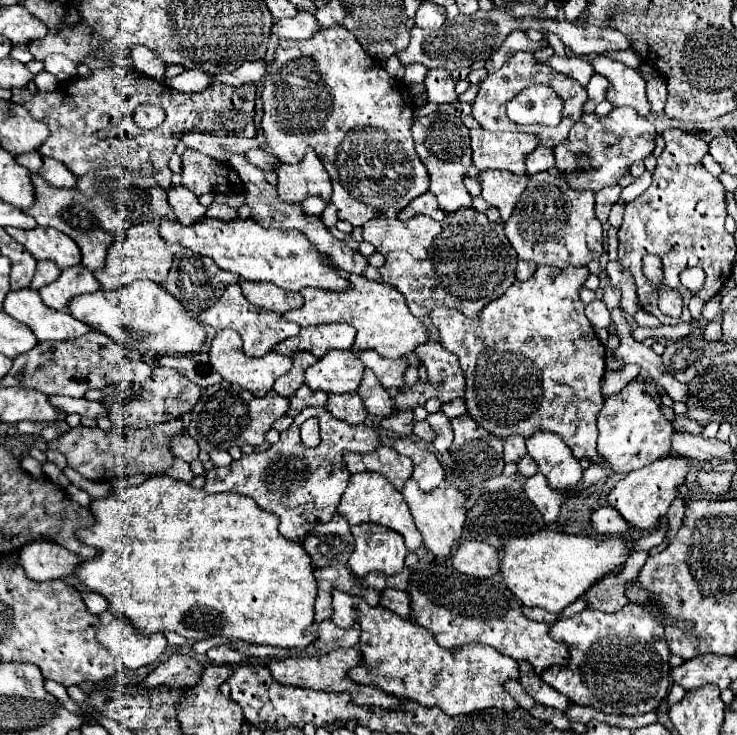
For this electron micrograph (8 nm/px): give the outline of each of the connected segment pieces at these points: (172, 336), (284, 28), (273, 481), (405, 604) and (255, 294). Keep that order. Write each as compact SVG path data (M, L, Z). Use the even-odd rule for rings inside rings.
M135 280L121 290L97 290L69 302L69 312L87 326L113 338L123 348L151 354L189 354L199 352L205 344L205 328L175 300L163 286L151 280Z
M301 12L295 18L283 18L273 26L273 32L279 38L295 38L295 40L307 40L309 36L315 36L319 32L319 22L315 16Z
M307 408L303 410L291 424L289 430L281 432L281 440L273 444L265 452L255 452L249 456L241 456L239 460L233 460L225 468L213 466L207 472L205 492L217 494L217 492L235 492L253 498L263 510L273 512L281 518L279 532L287 540L303 542L307 532L315 528L317 524L325 524L335 516L341 494L347 488L349 472L343 464L345 452L359 452L367 454L373 452L381 444L381 436L375 430L373 424L357 424L351 426L343 420L333 418L327 408ZM317 416L321 426L321 444L317 448L307 448L301 442L299 428L303 420Z
M387 588L381 592L381 606L383 608L389 608L391 612L395 612L397 616L403 616L403 618L409 618L411 616L411 606L409 606L409 596L407 592L403 590L393 590L393 588Z
M239 282L243 288L243 294L249 302L255 306L261 306L265 310L285 314L289 310L297 310L303 306L303 296L301 292L287 292L277 288L275 284L269 282Z

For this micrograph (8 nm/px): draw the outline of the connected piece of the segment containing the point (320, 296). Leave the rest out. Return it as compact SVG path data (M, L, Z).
M351 276L351 290L347 292L329 292L329 290L305 290L305 306L297 312L285 314L287 320L293 320L301 326L313 324L331 324L331 322L347 322L357 330L357 338L353 342L355 352L377 350L385 358L403 358L413 352L419 344L429 340L427 328L419 318L411 316L405 298L399 290L389 284L381 284L375 280L367 280L365 276Z

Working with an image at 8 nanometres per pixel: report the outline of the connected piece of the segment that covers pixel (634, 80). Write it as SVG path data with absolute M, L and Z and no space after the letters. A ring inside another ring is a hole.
M605 54L595 56L591 60L591 66L597 74L609 80L605 96L613 106L631 106L637 110L639 116L647 116L651 112L651 106L645 96L645 82L637 70Z

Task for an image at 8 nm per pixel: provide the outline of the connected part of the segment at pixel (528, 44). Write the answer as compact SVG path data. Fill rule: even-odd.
M521 30L511 32L501 47L487 60L485 68L488 72L495 72L516 52L537 52L537 50L541 50L539 42L529 40L525 32L521 32Z

